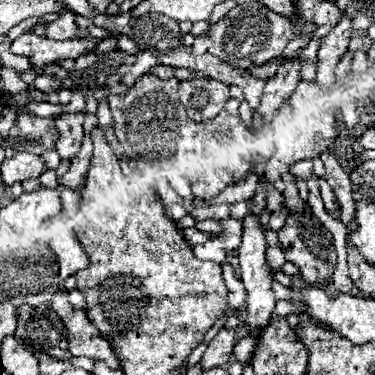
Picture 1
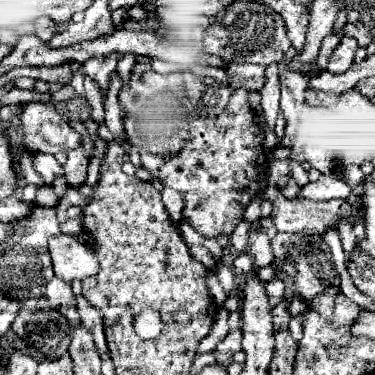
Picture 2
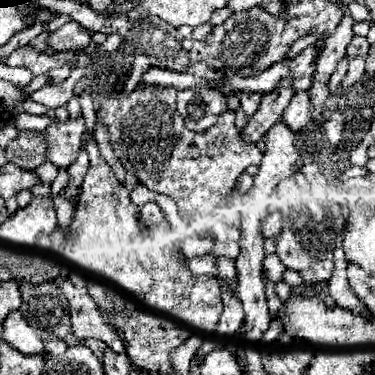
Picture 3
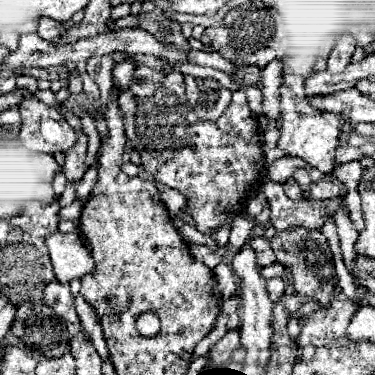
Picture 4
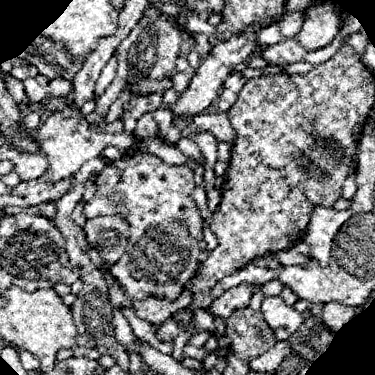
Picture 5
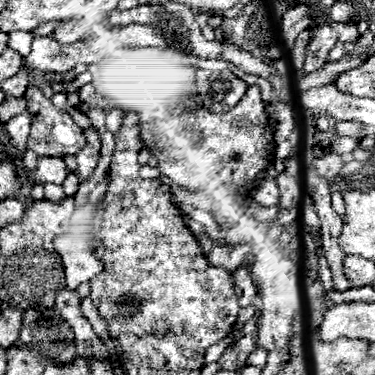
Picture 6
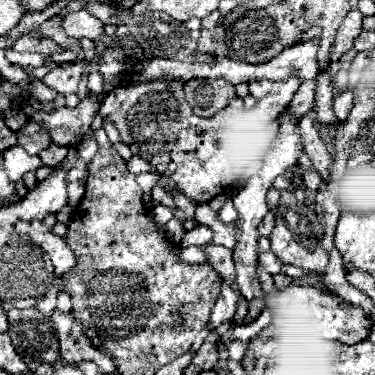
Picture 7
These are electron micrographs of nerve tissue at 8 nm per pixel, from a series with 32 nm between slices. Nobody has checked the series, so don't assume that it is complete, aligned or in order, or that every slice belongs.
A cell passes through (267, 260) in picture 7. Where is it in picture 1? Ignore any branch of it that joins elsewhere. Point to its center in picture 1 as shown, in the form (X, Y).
(276, 258)

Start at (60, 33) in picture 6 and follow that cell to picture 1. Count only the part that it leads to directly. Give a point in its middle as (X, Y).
(66, 28)

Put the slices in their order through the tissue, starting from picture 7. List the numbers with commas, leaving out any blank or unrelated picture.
7, 3, 1, 5, 6, 4, 2

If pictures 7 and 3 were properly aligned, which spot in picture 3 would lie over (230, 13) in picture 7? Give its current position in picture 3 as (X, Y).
(222, 23)

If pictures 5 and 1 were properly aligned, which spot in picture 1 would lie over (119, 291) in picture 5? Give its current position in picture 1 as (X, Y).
(155, 69)

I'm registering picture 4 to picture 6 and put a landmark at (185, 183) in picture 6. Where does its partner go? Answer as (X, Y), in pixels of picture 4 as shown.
(167, 181)

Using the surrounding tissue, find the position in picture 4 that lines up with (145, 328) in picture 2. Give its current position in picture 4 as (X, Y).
(145, 328)

